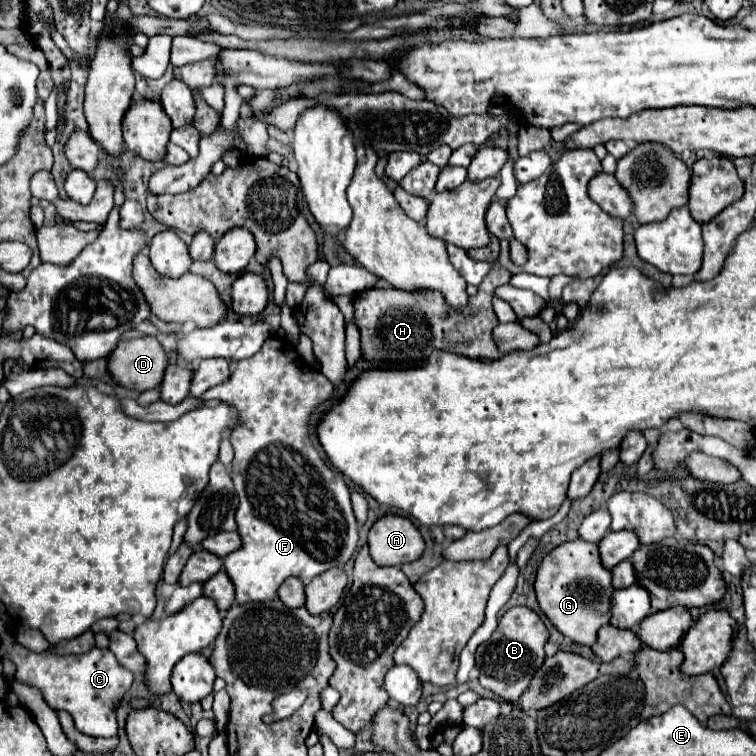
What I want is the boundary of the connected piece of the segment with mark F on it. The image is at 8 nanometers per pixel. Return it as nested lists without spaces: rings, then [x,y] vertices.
[[[270,336],[258,354],[238,362],[236,370],[226,382],[210,388],[202,396],[202,400],[222,400],[234,404],[244,420],[230,436],[236,452],[232,460],[232,480],[240,498],[236,524],[242,546],[224,560],[226,572],[236,586],[238,604],[272,600],[280,584],[290,576],[298,576],[306,582],[334,566],[344,566],[358,546],[360,526],[352,512],[350,488],[344,476],[322,460],[308,432],[310,414],[322,402],[330,400],[334,386],[320,370],[308,366],[296,356],[296,348],[286,338]]]

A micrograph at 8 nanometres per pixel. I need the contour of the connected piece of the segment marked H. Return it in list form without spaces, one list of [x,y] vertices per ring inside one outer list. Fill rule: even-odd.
[[[490,268],[488,278],[478,286],[478,294],[462,308],[452,308],[444,296],[434,290],[406,292],[396,288],[368,288],[354,296],[354,324],[360,330],[360,348],[366,360],[376,368],[422,368],[426,366],[432,350],[444,350],[476,360],[496,360],[500,352],[492,340],[492,330],[498,318],[492,310],[492,296],[500,284],[510,282],[508,270]]]

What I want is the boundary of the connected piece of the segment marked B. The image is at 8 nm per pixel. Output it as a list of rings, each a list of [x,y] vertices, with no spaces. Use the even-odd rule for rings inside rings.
[[[526,606],[510,608],[500,618],[498,628],[494,630],[490,642],[482,642],[476,650],[476,666],[480,670],[480,684],[502,698],[516,702],[520,694],[530,686],[532,674],[544,662],[546,642],[548,642],[548,628],[534,610]]]

